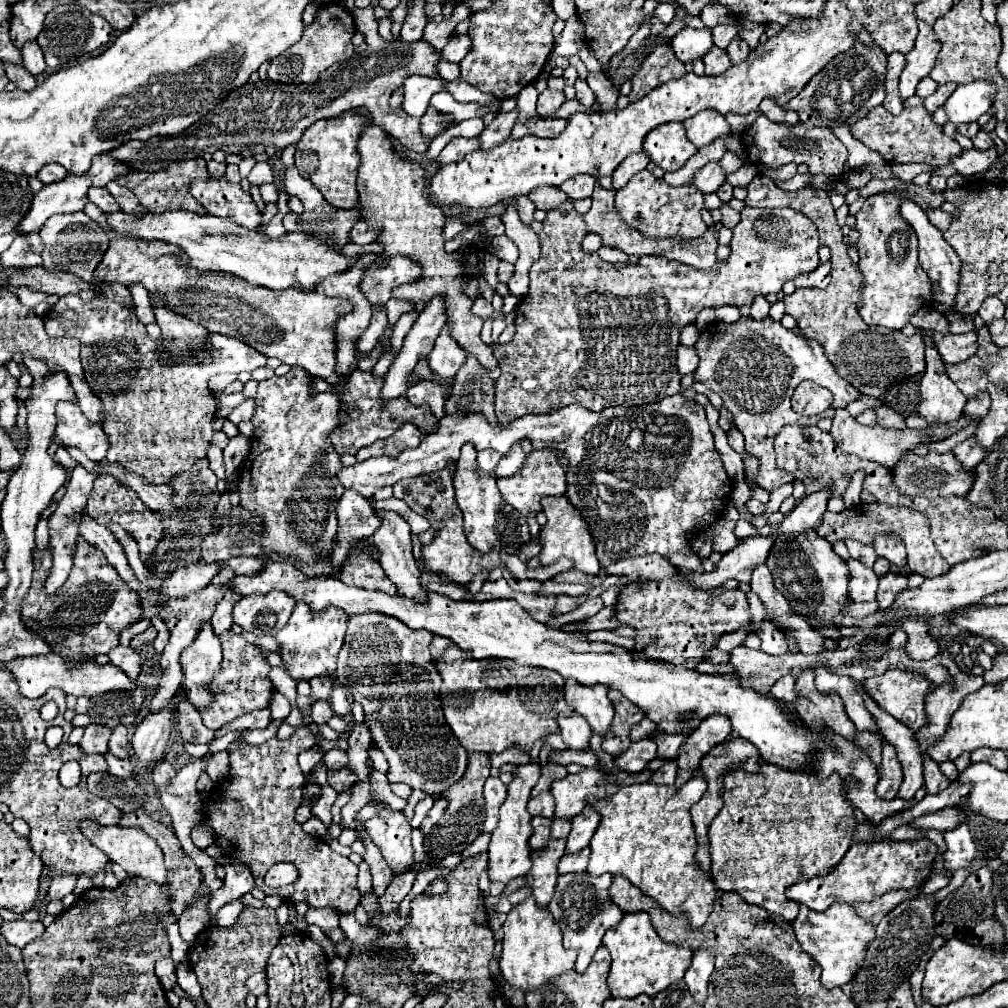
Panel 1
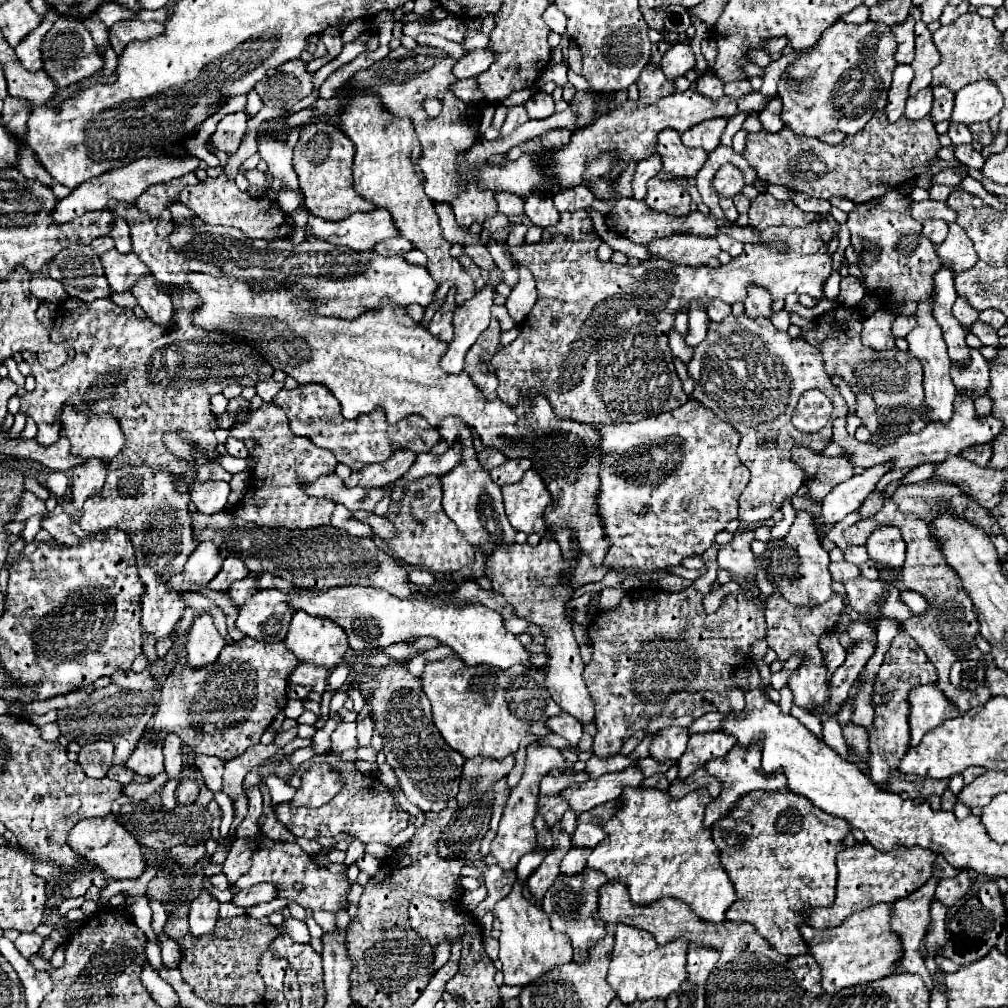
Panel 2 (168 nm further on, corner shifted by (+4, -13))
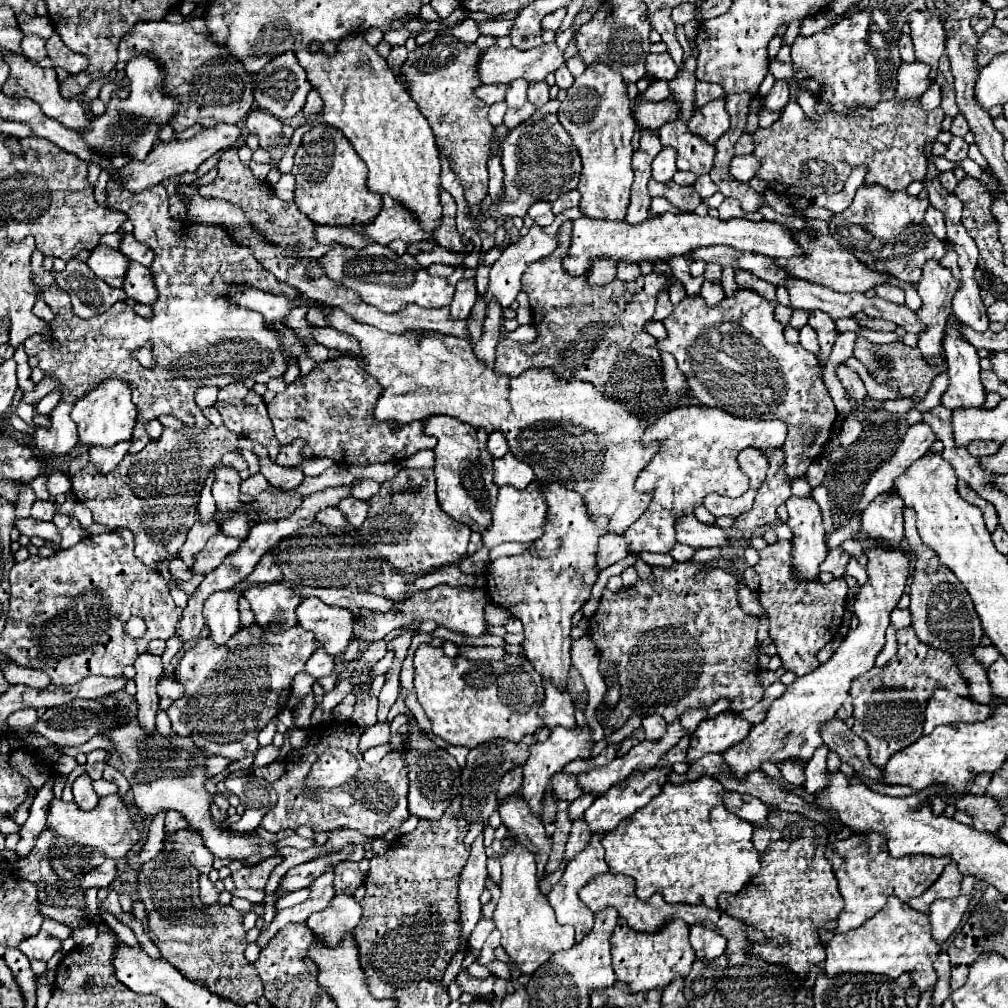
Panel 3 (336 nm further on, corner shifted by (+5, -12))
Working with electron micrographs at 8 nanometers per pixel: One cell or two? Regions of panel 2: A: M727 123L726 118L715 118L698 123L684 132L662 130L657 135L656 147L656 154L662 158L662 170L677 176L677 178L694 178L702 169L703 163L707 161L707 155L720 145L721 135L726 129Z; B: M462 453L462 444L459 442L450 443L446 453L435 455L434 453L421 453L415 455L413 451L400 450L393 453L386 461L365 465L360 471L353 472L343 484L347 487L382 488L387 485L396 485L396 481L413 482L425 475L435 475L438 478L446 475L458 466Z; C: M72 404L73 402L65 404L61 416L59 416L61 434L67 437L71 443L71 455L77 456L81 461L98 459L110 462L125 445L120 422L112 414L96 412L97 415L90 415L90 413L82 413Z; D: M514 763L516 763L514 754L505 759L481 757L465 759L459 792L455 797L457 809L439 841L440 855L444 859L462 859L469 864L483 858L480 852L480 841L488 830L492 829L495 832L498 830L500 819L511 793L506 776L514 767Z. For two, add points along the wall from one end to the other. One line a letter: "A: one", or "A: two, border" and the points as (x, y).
A: two, border (681, 132), (681, 140), (688, 147), (701, 147), (708, 154)
B: two, border (416, 455), (408, 468), (400, 480)
C: one
D: two, border (505, 778), (502, 777), (494, 785), (492, 812), (489, 821), (491, 828)

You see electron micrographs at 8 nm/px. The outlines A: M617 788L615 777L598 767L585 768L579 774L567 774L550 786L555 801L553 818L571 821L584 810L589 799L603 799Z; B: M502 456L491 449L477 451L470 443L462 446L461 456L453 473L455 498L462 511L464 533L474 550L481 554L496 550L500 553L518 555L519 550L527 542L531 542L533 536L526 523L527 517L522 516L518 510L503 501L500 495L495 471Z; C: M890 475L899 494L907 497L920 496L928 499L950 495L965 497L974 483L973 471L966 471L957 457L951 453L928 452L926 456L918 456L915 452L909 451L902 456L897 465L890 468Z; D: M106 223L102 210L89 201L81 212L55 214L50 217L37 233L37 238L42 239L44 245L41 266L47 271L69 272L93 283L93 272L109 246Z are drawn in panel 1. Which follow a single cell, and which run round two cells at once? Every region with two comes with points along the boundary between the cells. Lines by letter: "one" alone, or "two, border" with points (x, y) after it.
A: one
B: two, border (477, 451), (477, 465), (487, 473), (494, 474)
C: one
D: two, border (82, 211), (94, 220), (105, 229)

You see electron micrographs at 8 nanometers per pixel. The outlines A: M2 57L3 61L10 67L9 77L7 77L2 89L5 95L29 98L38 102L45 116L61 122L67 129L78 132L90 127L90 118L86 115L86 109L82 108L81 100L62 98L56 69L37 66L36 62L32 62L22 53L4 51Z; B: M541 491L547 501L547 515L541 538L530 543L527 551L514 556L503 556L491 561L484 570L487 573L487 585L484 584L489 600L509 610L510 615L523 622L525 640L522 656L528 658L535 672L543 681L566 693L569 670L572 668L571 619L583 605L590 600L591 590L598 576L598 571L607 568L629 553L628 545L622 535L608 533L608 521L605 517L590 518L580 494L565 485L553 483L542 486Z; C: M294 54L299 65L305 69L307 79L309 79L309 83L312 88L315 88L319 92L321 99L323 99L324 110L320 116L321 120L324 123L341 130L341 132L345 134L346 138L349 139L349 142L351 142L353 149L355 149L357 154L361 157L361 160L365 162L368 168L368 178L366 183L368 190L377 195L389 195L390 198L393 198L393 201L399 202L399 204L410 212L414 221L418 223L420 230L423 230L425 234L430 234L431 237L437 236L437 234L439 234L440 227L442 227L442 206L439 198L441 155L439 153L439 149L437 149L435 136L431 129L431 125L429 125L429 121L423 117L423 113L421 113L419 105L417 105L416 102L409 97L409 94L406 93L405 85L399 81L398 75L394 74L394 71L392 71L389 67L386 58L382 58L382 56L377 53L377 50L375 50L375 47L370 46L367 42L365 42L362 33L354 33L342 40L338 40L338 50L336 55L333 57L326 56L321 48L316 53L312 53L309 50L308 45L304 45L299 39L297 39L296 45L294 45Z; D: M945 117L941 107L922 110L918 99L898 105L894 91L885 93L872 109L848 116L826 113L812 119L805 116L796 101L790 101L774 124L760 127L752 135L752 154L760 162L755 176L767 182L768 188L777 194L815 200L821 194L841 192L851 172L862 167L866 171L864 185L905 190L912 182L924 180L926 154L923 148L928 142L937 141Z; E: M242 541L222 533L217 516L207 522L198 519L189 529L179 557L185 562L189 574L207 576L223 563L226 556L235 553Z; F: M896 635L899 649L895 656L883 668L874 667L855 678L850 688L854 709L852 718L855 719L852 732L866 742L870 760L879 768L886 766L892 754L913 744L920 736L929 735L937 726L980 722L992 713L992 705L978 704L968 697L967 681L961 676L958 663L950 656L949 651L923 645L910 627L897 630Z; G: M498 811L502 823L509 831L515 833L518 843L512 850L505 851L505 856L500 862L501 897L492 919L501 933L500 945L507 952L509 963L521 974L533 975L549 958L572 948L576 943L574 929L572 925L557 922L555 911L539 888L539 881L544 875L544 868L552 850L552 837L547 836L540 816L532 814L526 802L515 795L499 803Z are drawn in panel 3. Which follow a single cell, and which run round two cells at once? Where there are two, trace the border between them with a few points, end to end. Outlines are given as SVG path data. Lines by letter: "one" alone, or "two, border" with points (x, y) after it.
A: one
B: two, border (607, 533), (597, 541), (595, 567), (598, 570)
C: one
D: one
E: two, border (220, 531), (213, 535), (192, 557), (192, 563), (188, 569)
F: two, border (967, 697), (957, 691), (938, 687), (926, 700), (922, 734)
G: two, border (518, 843), (524, 845), (533, 854), (535, 873), (539, 879)

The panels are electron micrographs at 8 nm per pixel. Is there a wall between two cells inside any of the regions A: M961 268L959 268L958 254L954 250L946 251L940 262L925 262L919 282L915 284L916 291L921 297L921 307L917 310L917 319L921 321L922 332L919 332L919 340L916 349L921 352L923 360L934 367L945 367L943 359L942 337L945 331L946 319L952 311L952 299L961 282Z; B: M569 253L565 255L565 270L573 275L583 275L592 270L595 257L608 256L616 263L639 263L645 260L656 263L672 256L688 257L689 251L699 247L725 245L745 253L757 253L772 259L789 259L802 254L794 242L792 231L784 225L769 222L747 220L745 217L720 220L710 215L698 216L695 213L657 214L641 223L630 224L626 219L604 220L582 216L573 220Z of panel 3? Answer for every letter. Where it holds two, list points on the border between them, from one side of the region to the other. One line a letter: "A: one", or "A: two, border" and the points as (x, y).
A: two, border (940, 262), (948, 269), (958, 284)
B: one

